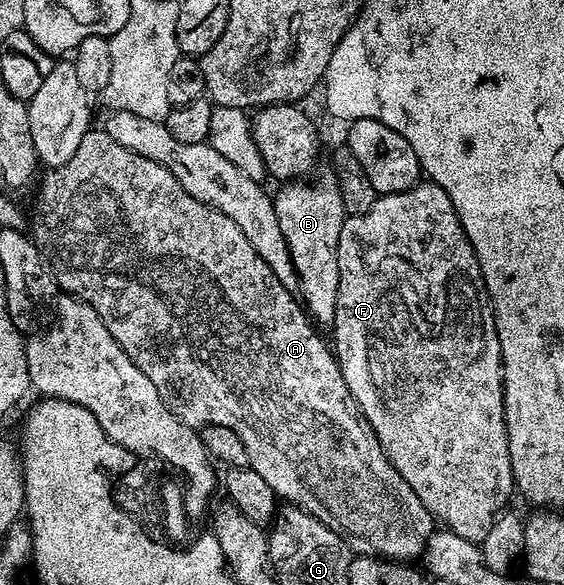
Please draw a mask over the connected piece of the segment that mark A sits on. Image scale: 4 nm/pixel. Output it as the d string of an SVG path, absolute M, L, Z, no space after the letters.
M102 127L91 128L81 139L72 157L63 166L51 168L46 174L42 190L38 193L38 226L32 232L38 254L46 262L62 292L71 293L73 297L88 303L88 307L92 307L92 311L104 319L104 327L108 327L112 339L116 339L124 355L128 355L128 359L132 359L132 363L136 363L136 367L148 375L152 387L160 391L160 399L164 399L175 417L196 430L201 430L203 425L232 427L232 431L240 435L240 443L244 443L244 451L248 451L249 466L256 471L256 475L261 475L279 498L297 505L305 513L311 513L320 519L320 523L339 533L355 554L389 559L395 563L410 563L413 557L421 558L426 541L436 529L434 518L424 503L420 503L416 491L412 491L396 467L392 467L376 435L370 430L370 424L358 412L358 405L348 391L348 383L344 383L342 369L331 346L322 342L315 322L308 316L299 298L286 289L280 279L276 279L272 267L268 267L252 243L244 239L244 231L240 231L240 227L236 227L228 215L200 203L200 199L192 199L192 195L180 187L176 175L172 175L170 169L160 167L160 163L152 159L144 159L144 155L136 155L136 151L128 151L128 147L120 147L120 143L108 136Z

